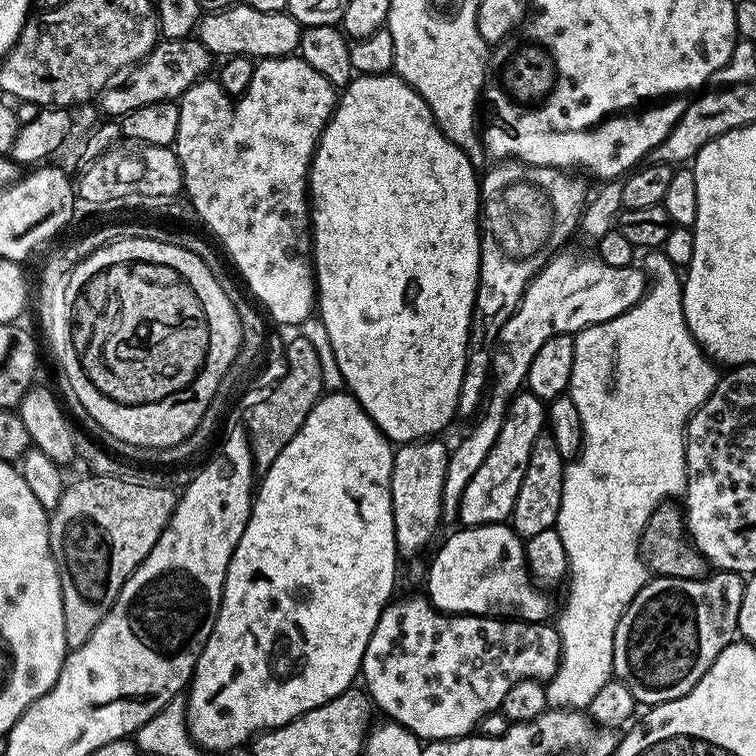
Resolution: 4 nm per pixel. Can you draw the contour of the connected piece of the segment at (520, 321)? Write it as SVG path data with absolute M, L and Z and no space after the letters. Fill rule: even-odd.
M561 250L555 253L545 263L544 267L540 269L540 273L524 288L524 293L514 314L510 314L508 321L500 327L500 333L497 334L494 347L491 349L490 394L492 390L492 397L489 395L483 401L482 410L477 411L471 421L472 429L461 438L460 445L457 448L453 447L448 454L446 478L442 486L442 516L445 521L457 519L456 511L462 498L462 490L466 490L470 478L474 478L478 466L482 466L482 462L486 462L486 454L490 454L490 446L494 446L494 442L498 438L498 430L502 430L502 422L508 404L527 381L530 362L534 358L534 354L538 354L542 342L546 342L546 338L575 334L584 328L618 318L623 312L633 308L644 296L646 283L644 284L644 276L636 269L636 266L615 268L602 262L595 255L579 256L576 252L568 251Z

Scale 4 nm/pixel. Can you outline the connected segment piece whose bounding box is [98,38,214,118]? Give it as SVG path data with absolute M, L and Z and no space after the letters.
M199 38L157 39L150 54L146 54L131 68L118 70L106 81L99 94L98 103L101 110L108 115L105 117L119 118L130 110L138 110L138 106L146 106L150 102L179 101L182 93L190 90L190 86L194 86L211 73L208 71L211 70L212 63L214 63L212 52L206 50L206 46L202 46Z

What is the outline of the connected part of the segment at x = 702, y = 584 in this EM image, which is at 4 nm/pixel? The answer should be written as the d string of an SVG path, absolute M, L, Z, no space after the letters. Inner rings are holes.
M717 571L702 580L656 576L649 579L642 590L638 590L614 630L612 663L615 679L630 686L630 694L634 694L637 705L665 704L682 698L700 681L702 674L710 670L714 658L718 658L718 654L722 654L724 647L733 643L737 635L736 623L745 583L745 577L741 573Z

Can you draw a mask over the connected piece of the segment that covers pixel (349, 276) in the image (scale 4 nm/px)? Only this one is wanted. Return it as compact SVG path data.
M395 74L382 76L357 75L348 84L344 85L336 101L336 108L332 112L328 124L316 142L316 151L312 154L312 163L308 169L308 190L310 193L310 231L312 234L312 263L316 277L316 290L318 293L318 319L326 326L326 334L330 338L330 346L334 346L334 358L338 358L338 370L342 374L347 391L355 396L357 402L366 410L366 414L380 427L381 432L389 441L397 445L409 444L412 440L427 440L440 434L440 431L457 419L456 407L459 402L459 388L462 386L463 371L469 354L470 333L472 331L472 317L476 307L476 287L480 281L480 180L477 169L470 162L470 158L446 134L442 134L440 127L434 122L434 114L430 114L430 106L408 83Z

